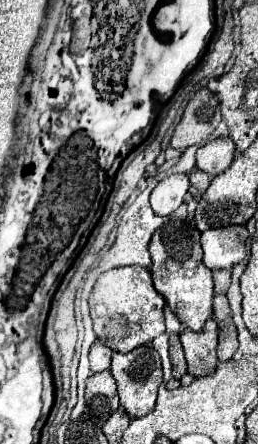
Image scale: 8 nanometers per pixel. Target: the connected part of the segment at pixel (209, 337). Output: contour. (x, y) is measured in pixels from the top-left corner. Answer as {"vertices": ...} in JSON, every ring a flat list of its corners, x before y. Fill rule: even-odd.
{"vertices":[[213,319,207,321,205,329,201,333,193,333,185,329,181,337,181,345,185,351,185,359,189,365,189,373,193,377,207,377,215,371,219,359,217,359,217,323]]}

